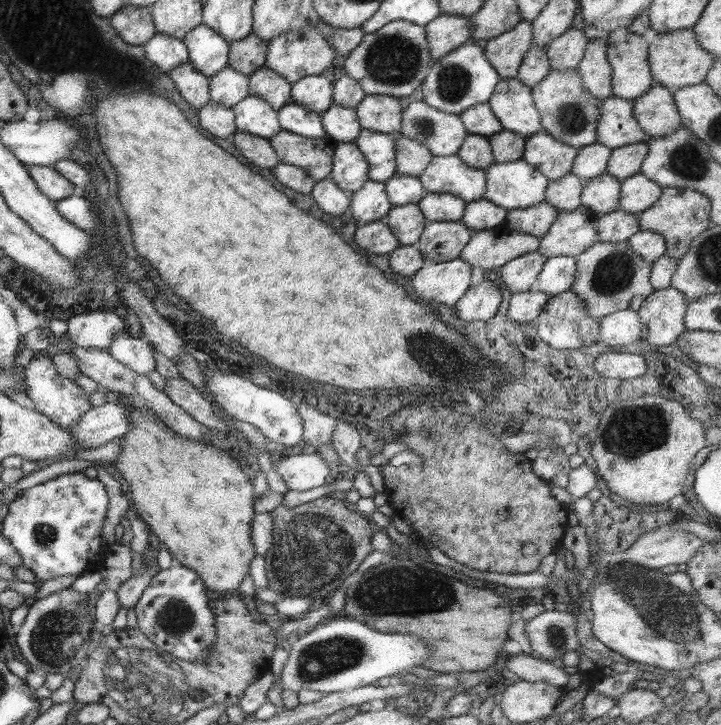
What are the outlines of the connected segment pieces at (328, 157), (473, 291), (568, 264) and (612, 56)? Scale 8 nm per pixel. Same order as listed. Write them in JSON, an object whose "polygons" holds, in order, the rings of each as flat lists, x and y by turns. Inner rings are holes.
{"polygons":[[[280,130,268,141,279,163,300,168,315,182,329,177,335,150,329,137,305,138]],[[485,280,468,287,466,293,452,307,457,318,465,323,487,321,496,314,501,299,499,288]],[[557,256,546,260,537,275,534,289,548,297,569,291,576,269,573,257]],[[617,27,617,30,611,30,608,33,606,42,606,57,611,67,610,87,612,96,631,101,653,86,652,76,648,65,648,46,641,35,629,32,626,27]]]}

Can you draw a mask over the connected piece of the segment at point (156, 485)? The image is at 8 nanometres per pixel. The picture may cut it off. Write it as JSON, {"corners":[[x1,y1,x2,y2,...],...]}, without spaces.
{"corners":[[128,402,128,429,125,434,120,436,120,451,116,456,113,464,109,464,110,470,119,478,126,490,126,495,130,498,131,506,135,510,137,517,153,531,157,536,158,542,165,544,170,556,173,556,179,565,185,566,193,570,193,572,203,581,205,588,213,592,222,592,228,595,236,594,236,588,249,575,247,569,251,559,255,556,253,552,252,542,250,539,250,522,254,517,252,502,254,499,252,493,252,482,247,474,245,474,239,463,231,458,231,455,224,450,215,448,215,446,201,441,188,439,186,436,177,434,171,430,153,411,141,404,136,405,134,402]]}

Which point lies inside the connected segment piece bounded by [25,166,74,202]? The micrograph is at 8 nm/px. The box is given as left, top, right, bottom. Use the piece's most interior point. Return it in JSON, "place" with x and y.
{"place":[49,183]}

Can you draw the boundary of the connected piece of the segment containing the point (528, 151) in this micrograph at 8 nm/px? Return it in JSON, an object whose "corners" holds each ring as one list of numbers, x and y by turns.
{"corners":[[545,132,524,139,522,159,548,181,555,181,570,172,578,149,553,139]]}

